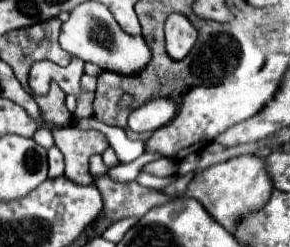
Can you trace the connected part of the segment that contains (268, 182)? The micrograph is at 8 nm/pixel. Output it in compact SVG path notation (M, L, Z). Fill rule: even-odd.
M239 155L233 159L227 159L223 163L217 163L203 173L195 177L195 181L189 183L185 197L199 199L205 209L227 229L235 231L235 221L249 209L261 209L273 191L273 179L267 171L267 163L263 157L257 155Z

